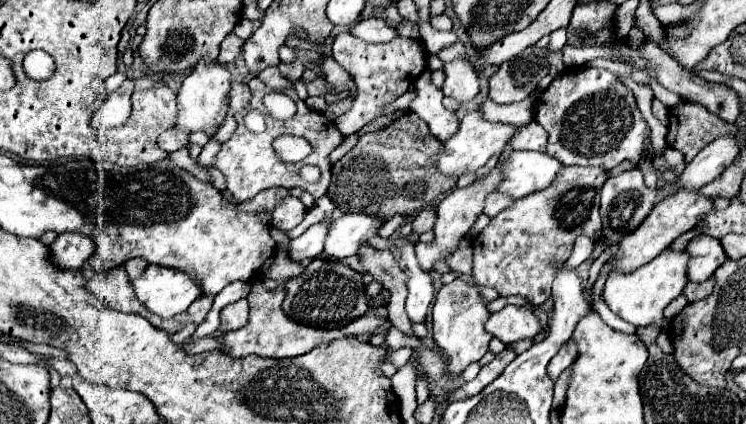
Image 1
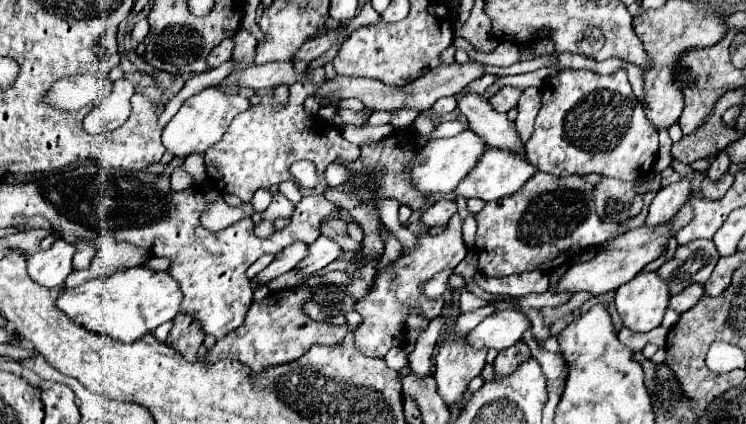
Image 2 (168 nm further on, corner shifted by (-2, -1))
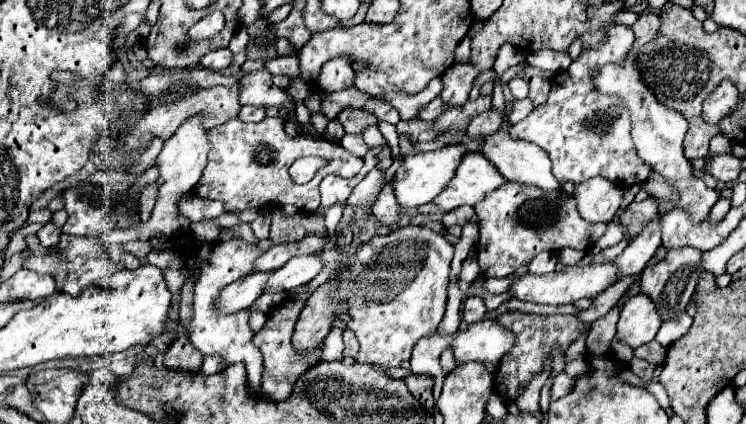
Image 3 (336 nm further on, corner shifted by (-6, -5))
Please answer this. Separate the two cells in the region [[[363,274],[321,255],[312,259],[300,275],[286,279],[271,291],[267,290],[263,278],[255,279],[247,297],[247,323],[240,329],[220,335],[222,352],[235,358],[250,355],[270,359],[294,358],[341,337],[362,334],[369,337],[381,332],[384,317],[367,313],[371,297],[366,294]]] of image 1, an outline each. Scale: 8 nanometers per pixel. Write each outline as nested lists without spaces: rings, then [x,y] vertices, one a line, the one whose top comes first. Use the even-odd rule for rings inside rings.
[[[324,255],[315,257],[315,259],[310,261],[310,265],[303,269],[300,275],[283,281],[285,296],[281,305],[282,312],[293,320],[295,324],[305,325],[307,328],[341,329],[341,327],[345,327],[345,325],[369,311],[371,297],[366,294],[366,285],[362,281],[363,274],[354,271],[354,269],[338,260],[325,258]]]
[[[259,277],[251,282],[252,288],[247,297],[249,304],[249,316],[246,325],[240,329],[228,331],[220,335],[219,342],[223,344],[222,352],[230,357],[246,358],[250,355],[259,355],[262,358],[284,359],[294,358],[312,351],[319,345],[327,345],[337,341],[341,337],[365,335],[381,332],[384,317],[376,313],[365,313],[357,317],[341,329],[316,329],[307,328],[305,325],[295,324],[284,312],[282,312],[282,302],[285,296],[285,285],[279,284],[273,290],[267,290],[265,281]]]

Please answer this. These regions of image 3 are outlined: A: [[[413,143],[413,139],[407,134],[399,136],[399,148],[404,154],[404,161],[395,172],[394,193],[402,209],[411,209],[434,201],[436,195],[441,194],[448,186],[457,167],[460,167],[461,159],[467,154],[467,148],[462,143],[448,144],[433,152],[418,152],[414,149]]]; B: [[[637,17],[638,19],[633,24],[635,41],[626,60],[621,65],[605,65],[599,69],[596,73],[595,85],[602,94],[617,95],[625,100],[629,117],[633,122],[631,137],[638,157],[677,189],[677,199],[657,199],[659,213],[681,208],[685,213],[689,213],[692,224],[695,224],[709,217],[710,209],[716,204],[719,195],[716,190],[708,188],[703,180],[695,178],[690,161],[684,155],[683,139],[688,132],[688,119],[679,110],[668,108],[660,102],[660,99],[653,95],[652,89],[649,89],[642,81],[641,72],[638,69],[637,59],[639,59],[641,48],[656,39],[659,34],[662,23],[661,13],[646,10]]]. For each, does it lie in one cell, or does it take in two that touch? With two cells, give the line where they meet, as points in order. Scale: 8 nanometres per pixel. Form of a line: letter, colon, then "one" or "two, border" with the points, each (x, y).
A: one
B: one

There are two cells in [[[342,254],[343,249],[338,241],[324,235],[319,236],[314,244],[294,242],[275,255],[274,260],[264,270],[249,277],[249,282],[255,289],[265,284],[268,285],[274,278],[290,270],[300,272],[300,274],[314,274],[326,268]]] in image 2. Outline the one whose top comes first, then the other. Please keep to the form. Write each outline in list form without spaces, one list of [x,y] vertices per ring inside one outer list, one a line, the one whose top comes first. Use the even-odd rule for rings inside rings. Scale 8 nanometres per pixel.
[[[321,235],[314,241],[314,244],[309,244],[307,253],[296,264],[293,271],[300,272],[300,274],[314,274],[326,268],[342,254],[343,249],[339,246],[337,240]]]
[[[294,242],[291,246],[284,248],[282,252],[275,255],[274,260],[264,270],[258,272],[255,276],[249,277],[251,287],[255,289],[265,284],[268,285],[274,278],[293,270],[301,258],[304,258],[308,248],[308,243],[304,242]]]

